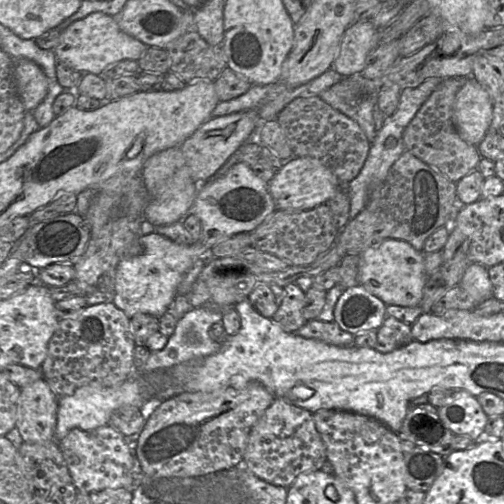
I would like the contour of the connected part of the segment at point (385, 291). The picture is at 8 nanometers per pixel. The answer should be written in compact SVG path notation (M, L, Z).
M385 239L360 254L360 284L386 305L420 306L427 277L424 254L403 240Z

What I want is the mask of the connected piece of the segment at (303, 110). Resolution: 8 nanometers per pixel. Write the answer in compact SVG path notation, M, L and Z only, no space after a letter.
M321 97L295 98L275 119L283 129L294 157L308 156L319 160L342 185L348 184L360 173L371 143L357 122L332 108Z

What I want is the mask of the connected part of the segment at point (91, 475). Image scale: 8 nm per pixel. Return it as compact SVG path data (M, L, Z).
M109 424L90 431L73 428L59 442L59 447L77 491L90 494L105 489L125 488L132 492L135 484L139 484L141 472L131 445Z

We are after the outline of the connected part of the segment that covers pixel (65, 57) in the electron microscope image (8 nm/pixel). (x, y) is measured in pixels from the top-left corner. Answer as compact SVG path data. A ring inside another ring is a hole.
M103 12L91 13L88 16L73 22L60 34L59 43L53 49L58 61L62 61L72 69L81 73L101 74L109 65L113 65L122 60L138 61L148 48L144 43L123 32L115 17Z

